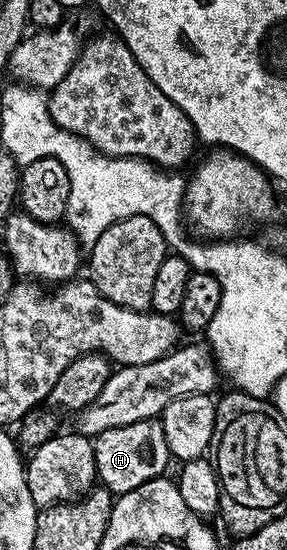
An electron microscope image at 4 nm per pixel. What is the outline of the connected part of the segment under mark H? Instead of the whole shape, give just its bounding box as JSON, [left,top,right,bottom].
[92,418,170,496]

